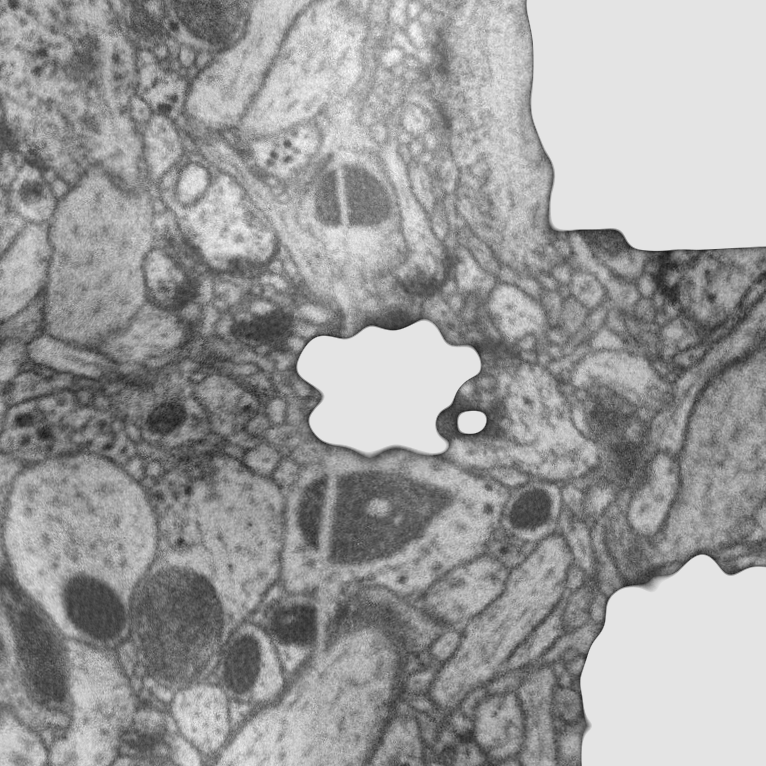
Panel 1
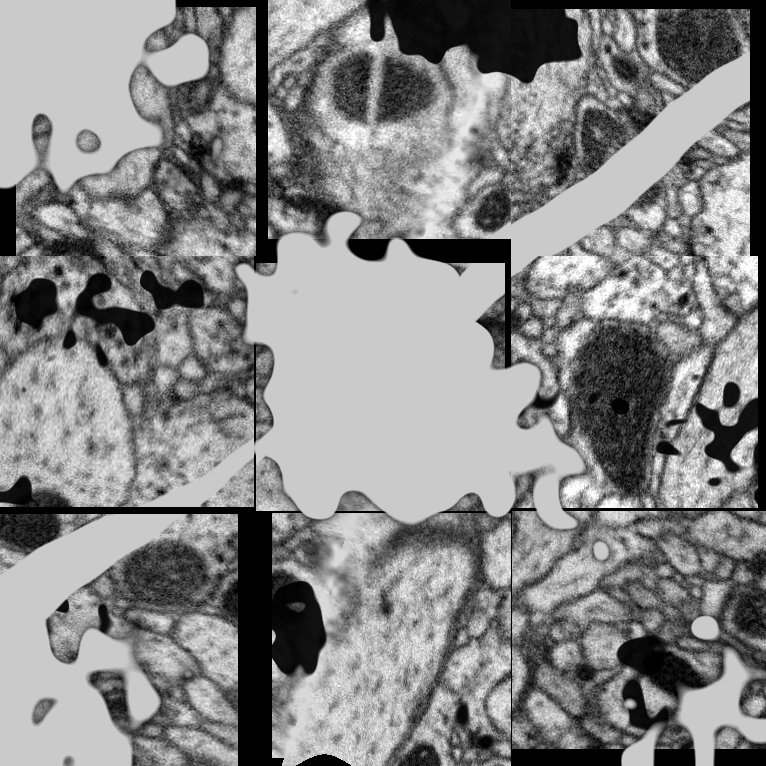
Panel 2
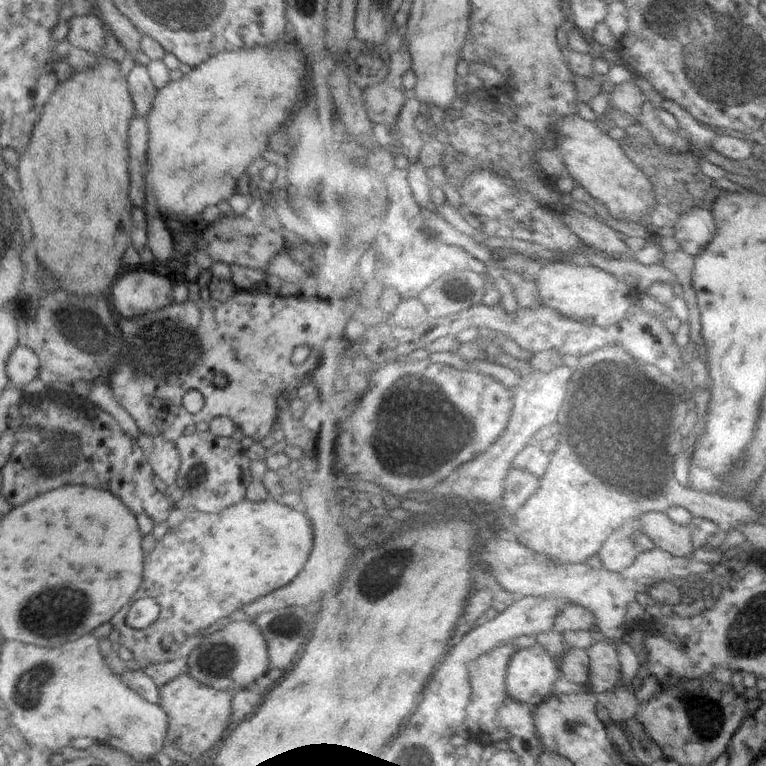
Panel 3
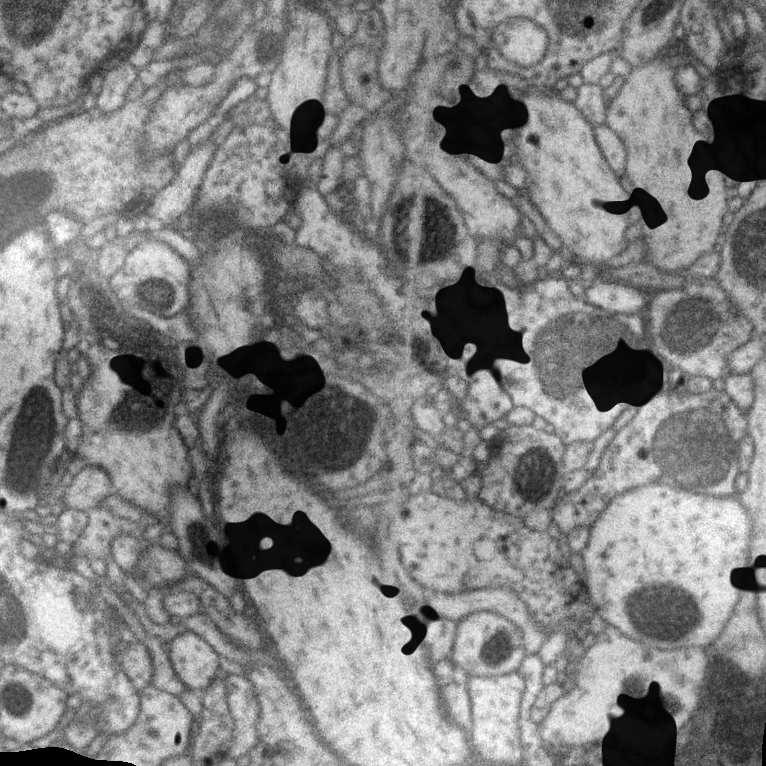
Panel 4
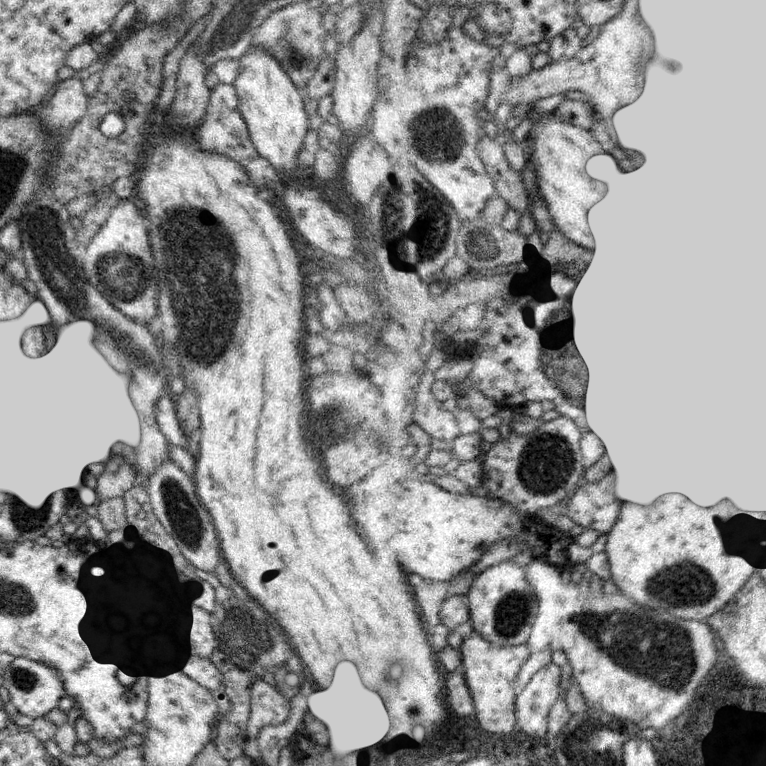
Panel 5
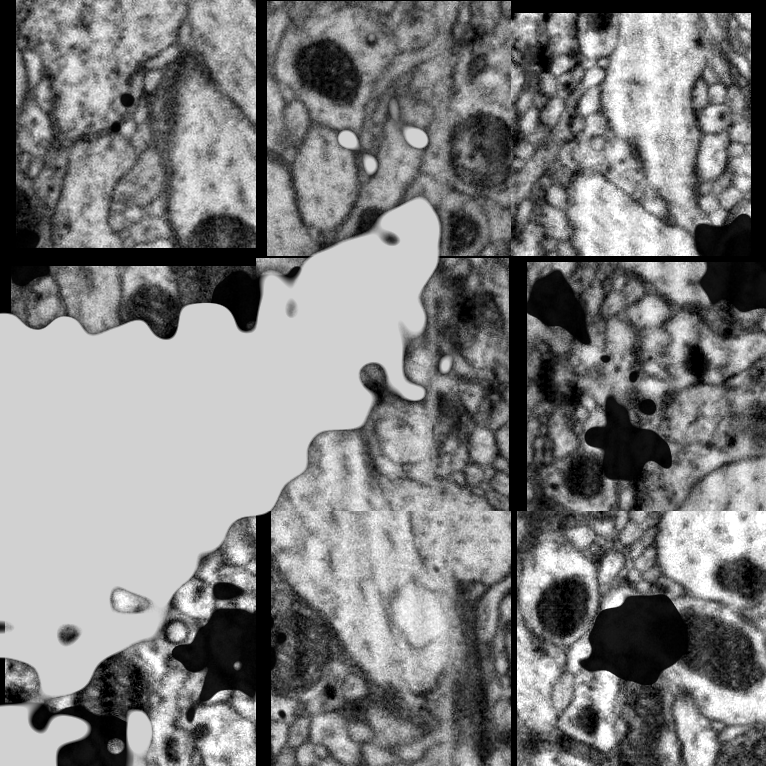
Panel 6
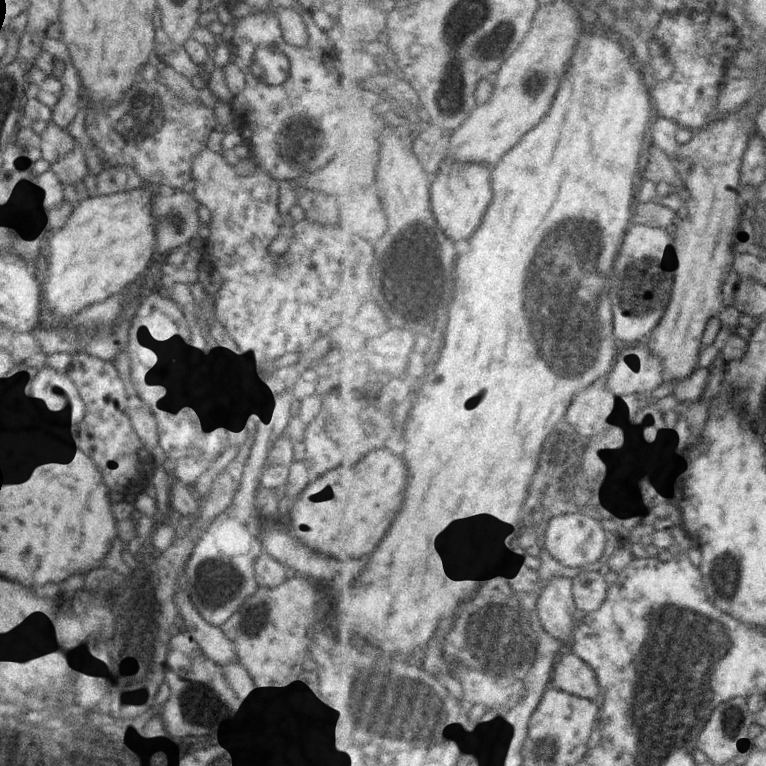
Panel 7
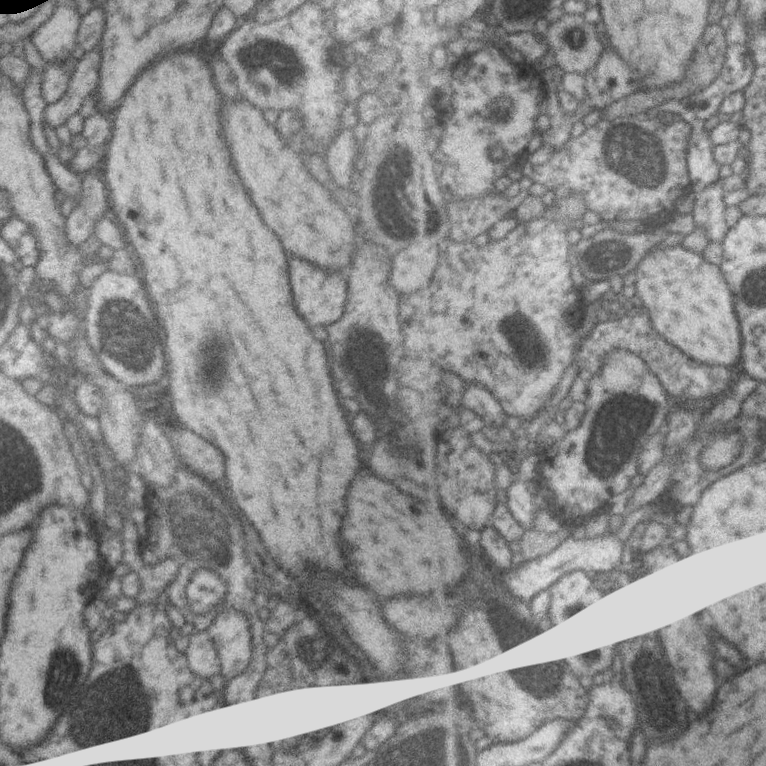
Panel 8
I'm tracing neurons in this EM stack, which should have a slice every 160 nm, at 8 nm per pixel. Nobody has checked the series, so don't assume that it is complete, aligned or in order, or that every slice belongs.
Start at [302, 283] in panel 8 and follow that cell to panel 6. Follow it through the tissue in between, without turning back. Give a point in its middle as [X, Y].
[324, 168]

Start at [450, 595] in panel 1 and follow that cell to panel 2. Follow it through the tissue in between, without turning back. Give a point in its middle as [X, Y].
[502, 553]

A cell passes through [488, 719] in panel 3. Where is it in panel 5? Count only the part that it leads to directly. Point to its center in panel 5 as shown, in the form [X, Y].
[269, 707]

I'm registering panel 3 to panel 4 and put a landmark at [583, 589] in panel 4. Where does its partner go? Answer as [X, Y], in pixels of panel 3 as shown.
[128, 589]

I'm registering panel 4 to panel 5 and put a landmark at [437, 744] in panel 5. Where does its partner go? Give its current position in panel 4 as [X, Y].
[423, 761]

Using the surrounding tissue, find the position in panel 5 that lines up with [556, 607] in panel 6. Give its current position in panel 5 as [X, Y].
[510, 601]

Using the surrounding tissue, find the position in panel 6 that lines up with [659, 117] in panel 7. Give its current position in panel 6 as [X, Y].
[137, 120]

